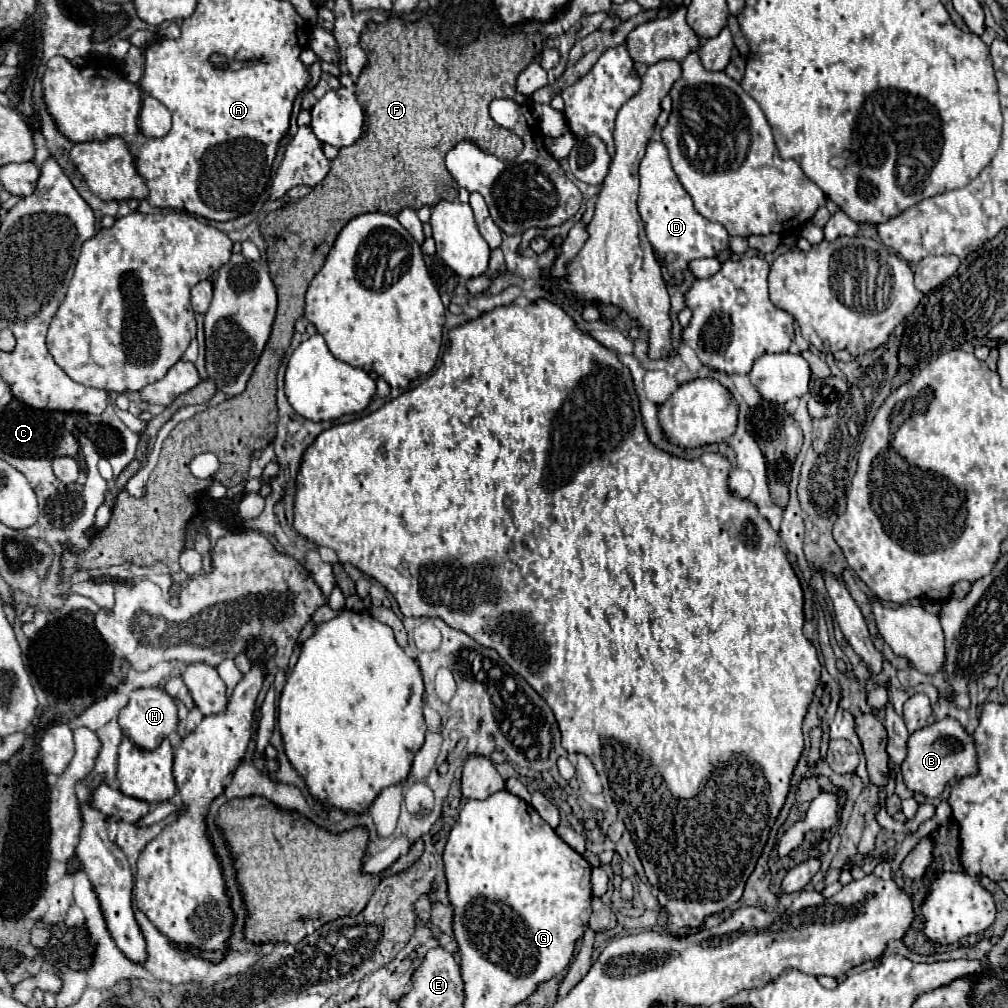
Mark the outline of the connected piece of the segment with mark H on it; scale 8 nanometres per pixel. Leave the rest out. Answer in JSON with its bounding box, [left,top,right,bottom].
[119,688,177,750]

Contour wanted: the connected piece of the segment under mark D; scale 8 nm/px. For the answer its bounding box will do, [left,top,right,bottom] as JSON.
[639,142,729,282]

